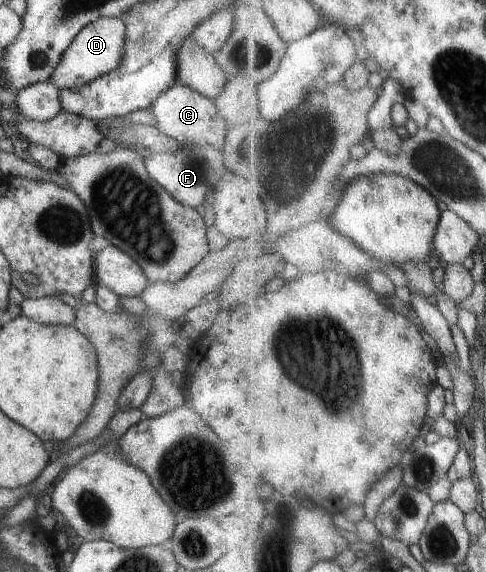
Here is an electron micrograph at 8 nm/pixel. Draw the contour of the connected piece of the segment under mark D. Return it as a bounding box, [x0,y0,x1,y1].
[49,17,125,89]

